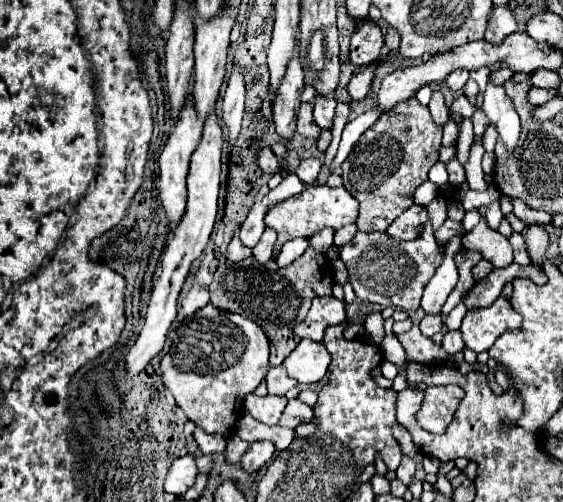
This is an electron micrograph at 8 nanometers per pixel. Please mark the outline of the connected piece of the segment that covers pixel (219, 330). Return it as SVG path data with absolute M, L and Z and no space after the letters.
M210 303L198 309L192 317L184 319L182 327L176 329L172 337L170 351L164 355L162 363L162 383L174 395L184 415L202 427L206 433L220 433L230 437L234 433L236 421L242 413L242 401L246 393L252 393L268 373L268 339L264 331L250 319L238 313L228 313L212 307Z

